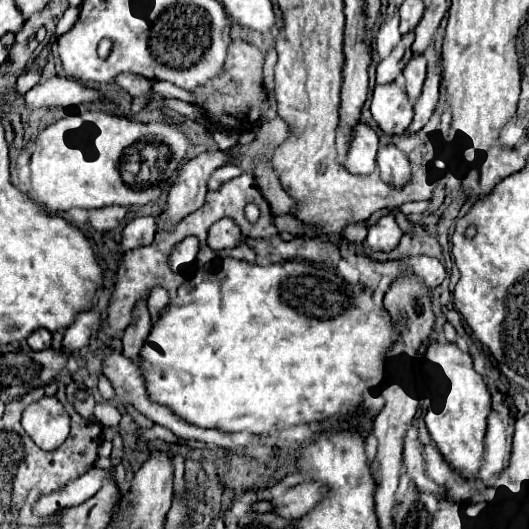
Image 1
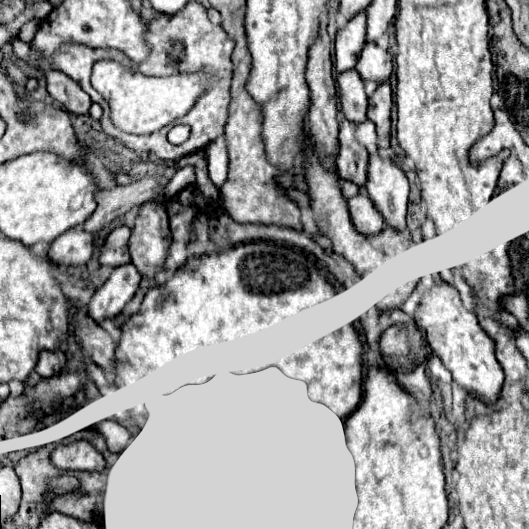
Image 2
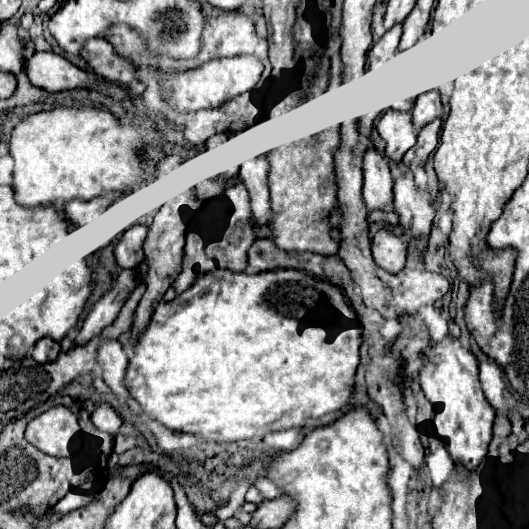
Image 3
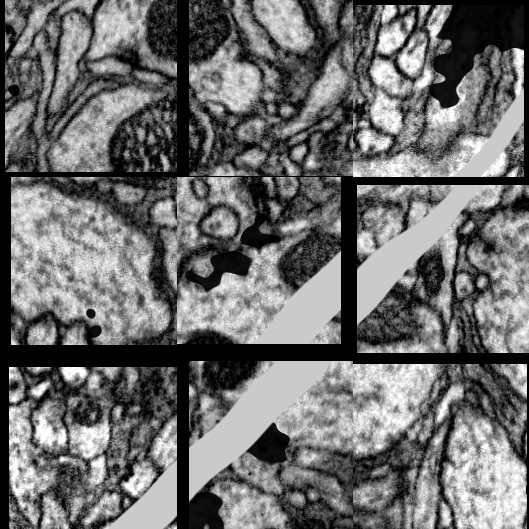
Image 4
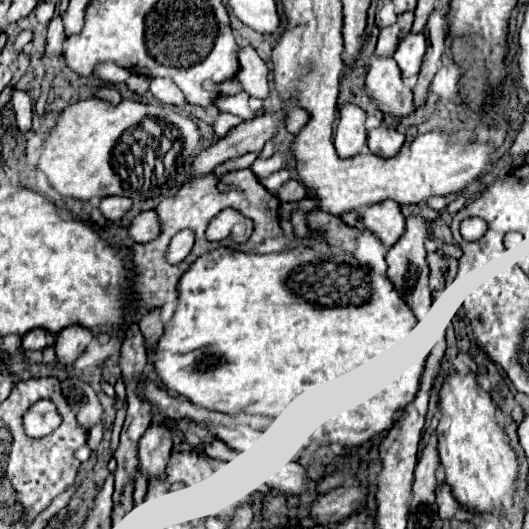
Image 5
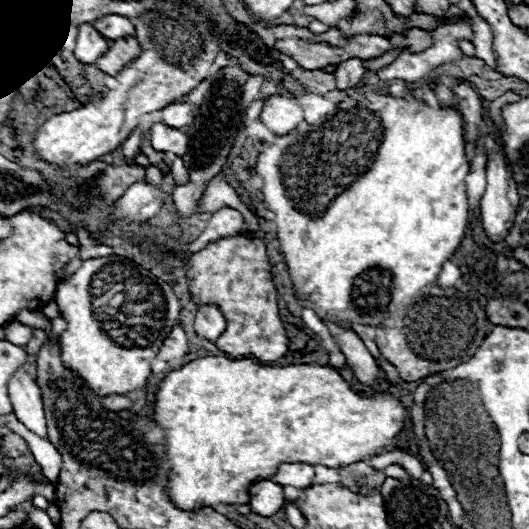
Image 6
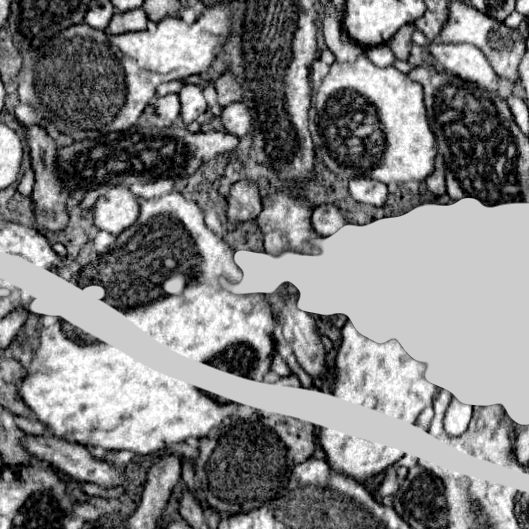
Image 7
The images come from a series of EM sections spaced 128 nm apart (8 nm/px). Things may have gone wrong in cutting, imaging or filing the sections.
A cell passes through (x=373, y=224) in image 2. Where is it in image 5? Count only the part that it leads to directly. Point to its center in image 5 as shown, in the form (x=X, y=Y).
(x=384, y=220)

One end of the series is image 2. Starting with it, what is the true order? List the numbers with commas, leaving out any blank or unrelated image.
2, 3, 1, 5, 4, 6, 7

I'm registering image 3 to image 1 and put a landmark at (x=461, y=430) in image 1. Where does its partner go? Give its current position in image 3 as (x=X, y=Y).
(x=471, y=448)

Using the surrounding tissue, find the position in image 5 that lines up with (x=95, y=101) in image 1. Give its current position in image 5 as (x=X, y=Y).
(x=91, y=95)

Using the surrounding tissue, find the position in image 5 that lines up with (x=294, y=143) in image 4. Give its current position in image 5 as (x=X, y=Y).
(x=283, y=140)

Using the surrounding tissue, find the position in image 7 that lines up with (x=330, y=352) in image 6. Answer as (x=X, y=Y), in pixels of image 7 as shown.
(x=327, y=342)

